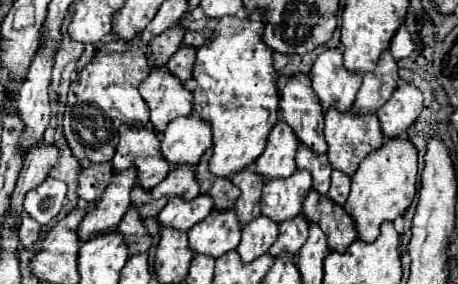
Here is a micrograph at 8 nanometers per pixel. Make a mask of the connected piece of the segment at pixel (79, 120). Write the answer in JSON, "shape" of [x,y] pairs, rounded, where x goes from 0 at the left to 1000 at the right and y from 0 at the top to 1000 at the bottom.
{"shape":[[[245,148],[214,162],[205,204],[166,261],[140,380],[140,465],[157,542],[170,563],[245,563],[258,514],[258,451],[266,437],[319,444],[328,430],[328,387],[301,324],[301,303],[323,268],[323,246],[328,232],[310,169],[279,162],[271,148]]]}

